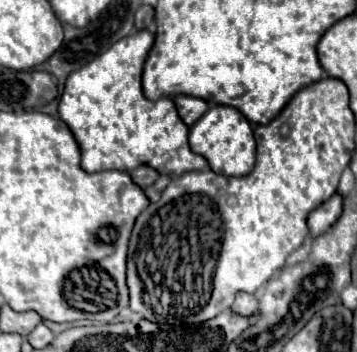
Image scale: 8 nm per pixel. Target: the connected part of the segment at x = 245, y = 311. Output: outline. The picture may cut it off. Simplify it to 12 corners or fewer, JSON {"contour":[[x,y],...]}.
{"contour":[[239,293],[231,305],[237,315],[249,317],[257,311],[257,299]]}

